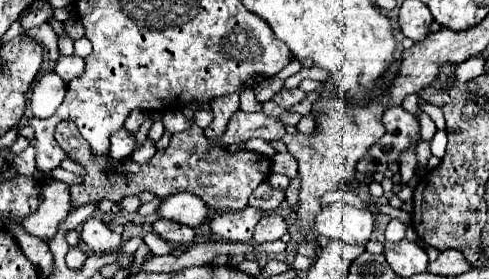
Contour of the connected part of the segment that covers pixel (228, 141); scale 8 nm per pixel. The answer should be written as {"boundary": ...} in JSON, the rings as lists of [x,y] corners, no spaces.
{"boundary":[[[237,111],[227,125],[225,135],[221,137],[219,147],[229,147],[233,143],[245,143],[247,139],[259,137],[265,141],[277,141],[285,135],[285,125],[279,117],[269,117],[263,111],[243,113]]]}

